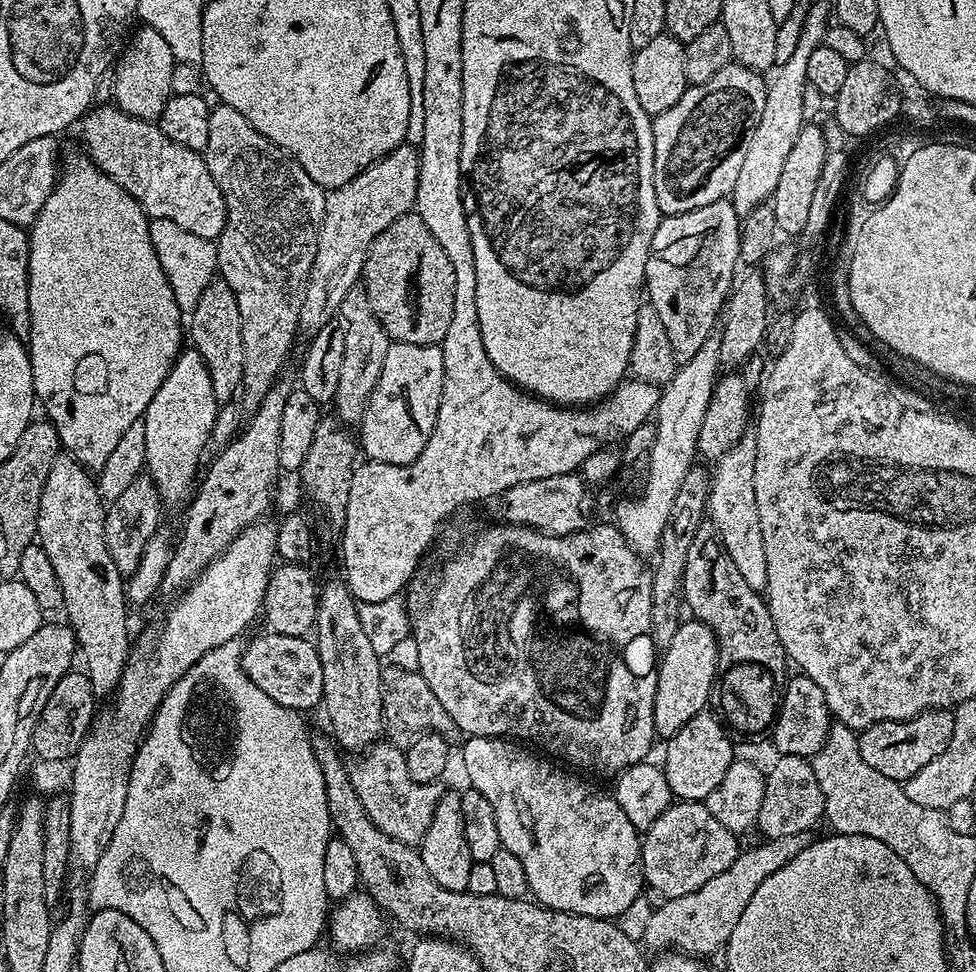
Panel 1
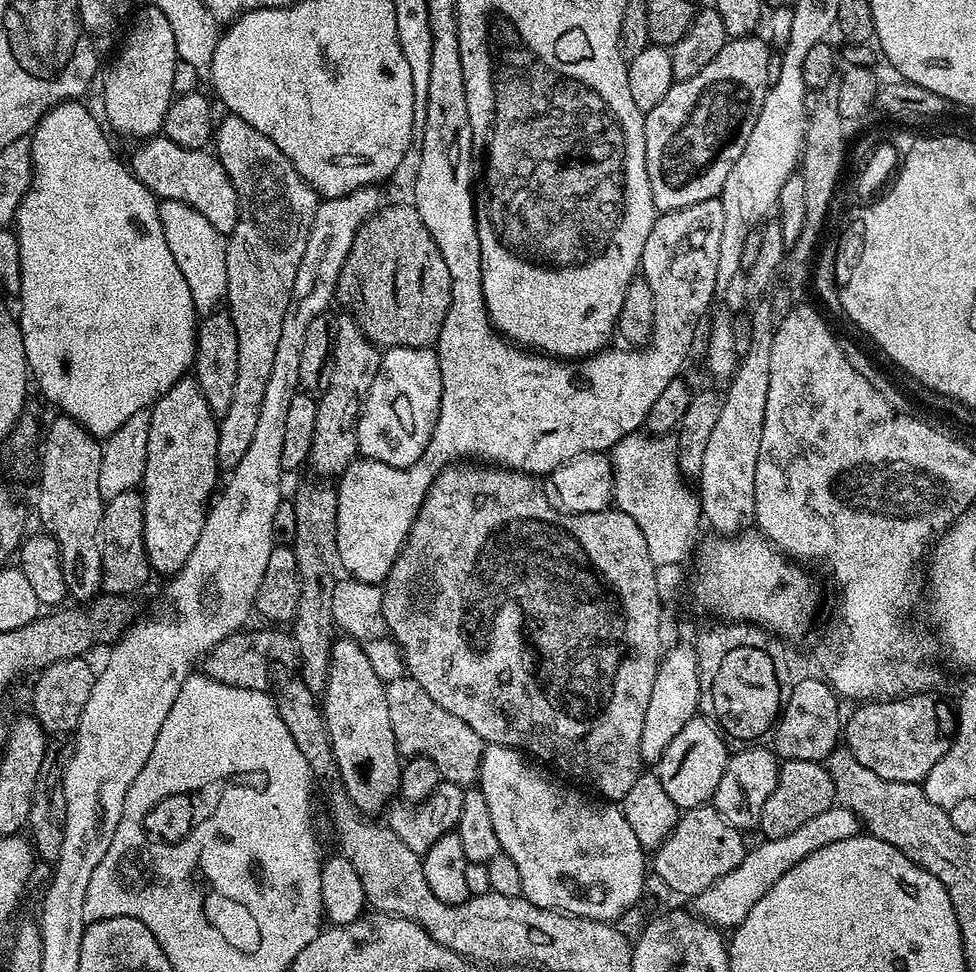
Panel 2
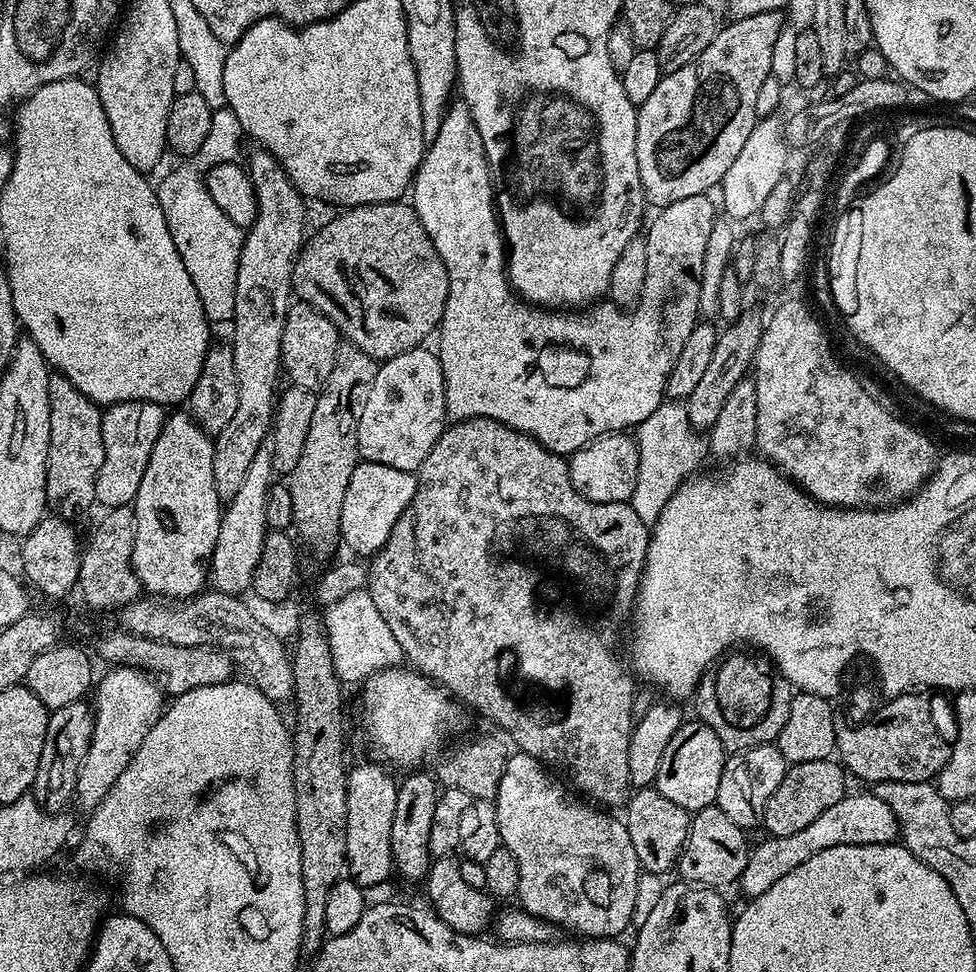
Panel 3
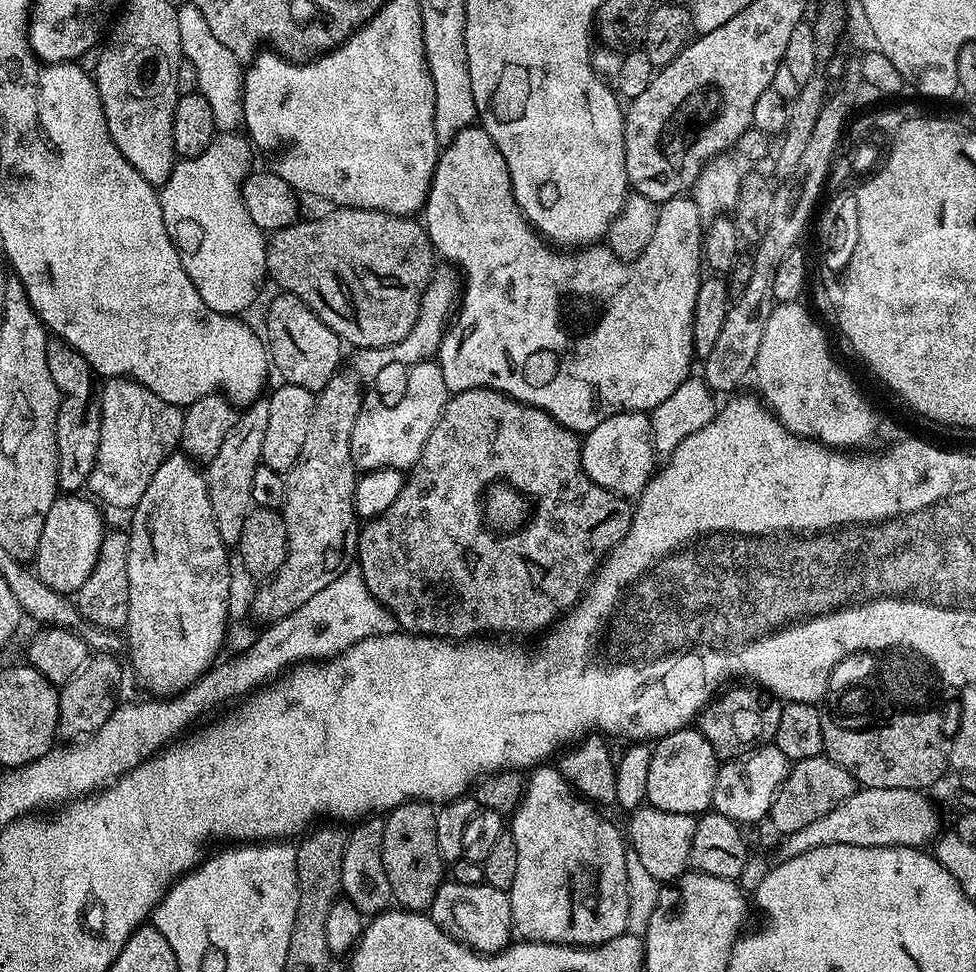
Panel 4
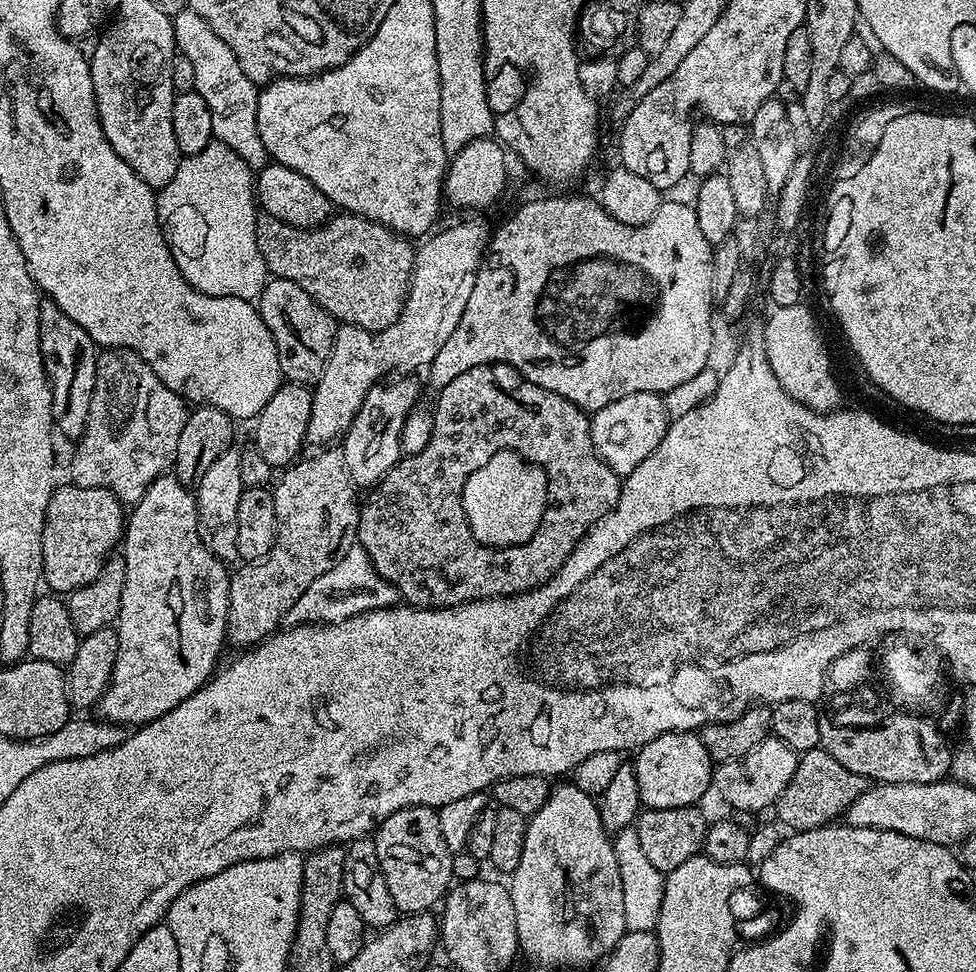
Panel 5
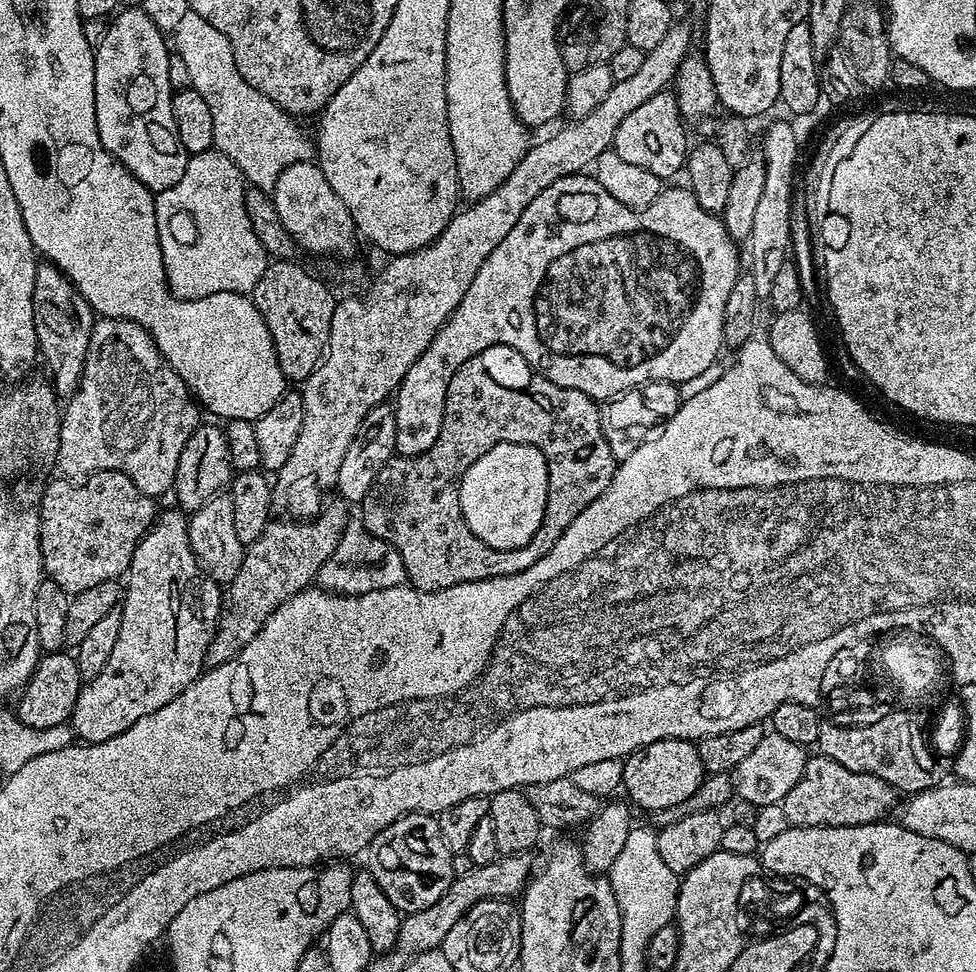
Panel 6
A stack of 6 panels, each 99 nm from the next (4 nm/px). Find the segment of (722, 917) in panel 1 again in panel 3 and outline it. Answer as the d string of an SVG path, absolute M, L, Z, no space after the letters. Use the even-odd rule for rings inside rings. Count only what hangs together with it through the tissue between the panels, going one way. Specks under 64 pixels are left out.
M871 791L860 792L857 796L846 794L842 802L830 806L810 826L798 830L798 834L785 836L768 836L760 845L753 847L748 854L746 870L741 874L738 888L745 892L745 897L751 898L758 894L766 894L778 878L786 878L794 866L802 866L806 858L816 856L818 850L826 850L832 846L866 846L867 844L890 844L900 835L900 827L896 821L894 810L882 802Z

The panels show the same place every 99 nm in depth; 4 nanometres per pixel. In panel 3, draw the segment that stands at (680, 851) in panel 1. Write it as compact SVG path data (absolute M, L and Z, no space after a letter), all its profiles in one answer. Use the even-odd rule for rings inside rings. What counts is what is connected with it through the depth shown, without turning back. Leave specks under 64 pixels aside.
M718 807L704 808L692 816L692 825L688 828L688 837L680 855L678 865L679 879L689 884L699 884L719 889L720 884L735 885L746 870L750 843L745 829L739 828Z

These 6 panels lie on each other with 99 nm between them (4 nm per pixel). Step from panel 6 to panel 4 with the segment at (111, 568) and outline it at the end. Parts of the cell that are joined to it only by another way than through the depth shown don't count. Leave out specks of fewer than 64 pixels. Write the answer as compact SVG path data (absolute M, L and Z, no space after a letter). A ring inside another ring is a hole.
M84 494L57 495L56 501L50 506L50 514L46 514L42 538L38 538L38 550L34 557L34 575L50 590L75 594L82 582L86 582L86 578L90 576L94 562L98 560L98 550L102 548L102 538L106 531L104 516L95 506L97 507Z

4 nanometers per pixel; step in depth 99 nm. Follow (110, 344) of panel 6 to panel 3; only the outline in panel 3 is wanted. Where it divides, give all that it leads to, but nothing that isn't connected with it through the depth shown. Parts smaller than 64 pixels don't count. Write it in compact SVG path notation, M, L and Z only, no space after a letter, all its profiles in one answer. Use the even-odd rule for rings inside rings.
M131 400L121 404L109 404L102 412L102 442L104 457L102 470L98 470L96 479L96 499L105 509L117 508L123 504L132 504L138 494L138 486L142 486L142 474L146 474L146 462L150 462L150 450L154 450L154 442L158 442L158 434L164 425L166 408L163 404Z

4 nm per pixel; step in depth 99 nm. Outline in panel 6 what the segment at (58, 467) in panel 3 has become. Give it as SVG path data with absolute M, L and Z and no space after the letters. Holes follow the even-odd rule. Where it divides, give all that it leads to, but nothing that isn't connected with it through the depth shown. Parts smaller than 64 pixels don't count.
M40 262L36 265L34 274L34 330L36 331L36 346L42 357L42 364L48 367L52 389L57 397L67 398L76 393L76 387L82 378L82 366L86 362L86 350L90 344L90 334L94 323L94 313L80 292L53 264Z

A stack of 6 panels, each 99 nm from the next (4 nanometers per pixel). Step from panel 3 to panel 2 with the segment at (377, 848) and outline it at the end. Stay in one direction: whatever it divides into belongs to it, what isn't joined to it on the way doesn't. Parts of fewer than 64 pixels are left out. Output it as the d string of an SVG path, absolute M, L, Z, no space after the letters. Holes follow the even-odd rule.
M347 634L332 641L332 661L322 693L322 707L336 765L346 786L346 794L350 794L350 802L354 802L354 806L358 806L358 810L369 818L375 817L375 812L383 813L397 799L402 757L395 746L394 731L390 724L385 681L380 680L378 674L374 674L374 666L365 645Z

